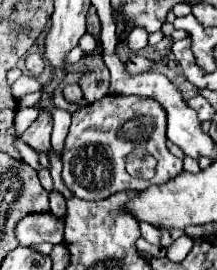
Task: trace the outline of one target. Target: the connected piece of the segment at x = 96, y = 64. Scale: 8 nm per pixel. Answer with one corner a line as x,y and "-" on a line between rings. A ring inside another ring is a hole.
101,51
87,53
83,59
87,61
89,71
81,77
79,85
85,93
85,97
89,97
89,101
93,103
93,101
97,101
109,93
109,69
103,63

